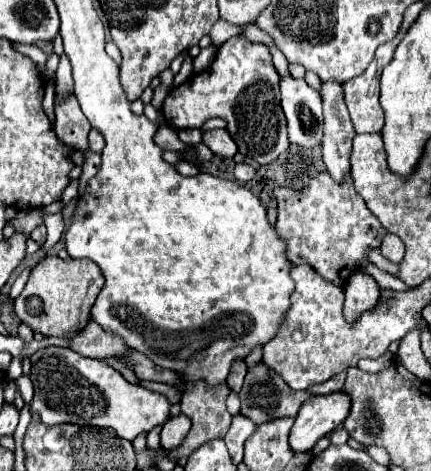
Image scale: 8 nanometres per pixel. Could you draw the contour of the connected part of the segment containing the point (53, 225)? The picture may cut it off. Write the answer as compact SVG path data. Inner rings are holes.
M54 213L54 215L46 215L44 217L44 225L48 229L48 237L46 237L46 243L42 249L50 249L54 243L60 241L60 235L64 231L64 219L62 219L62 213Z

